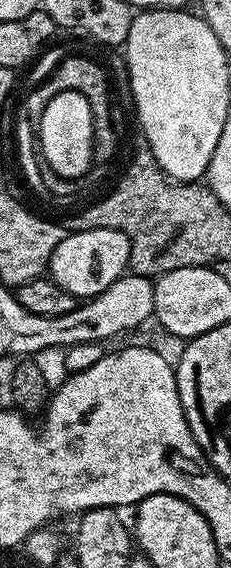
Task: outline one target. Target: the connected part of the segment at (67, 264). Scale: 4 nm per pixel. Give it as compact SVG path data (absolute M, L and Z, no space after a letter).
M92 228L67 233L56 244L48 267L48 277L64 292L72 292L79 300L95 298L107 290L114 281L127 273L130 265L130 241L124 232L112 228Z

